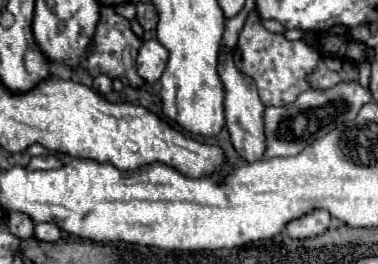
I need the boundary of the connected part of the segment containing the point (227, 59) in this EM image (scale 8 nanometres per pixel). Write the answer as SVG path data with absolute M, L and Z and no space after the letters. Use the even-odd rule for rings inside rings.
M237 52L221 54L221 58L219 58L219 76L225 86L225 126L229 130L229 136L231 136L231 142L233 142L237 154L245 162L257 162L257 160L265 158L265 146L267 146L265 126L263 126L265 106L257 96L255 82L235 68L235 58L237 58Z

